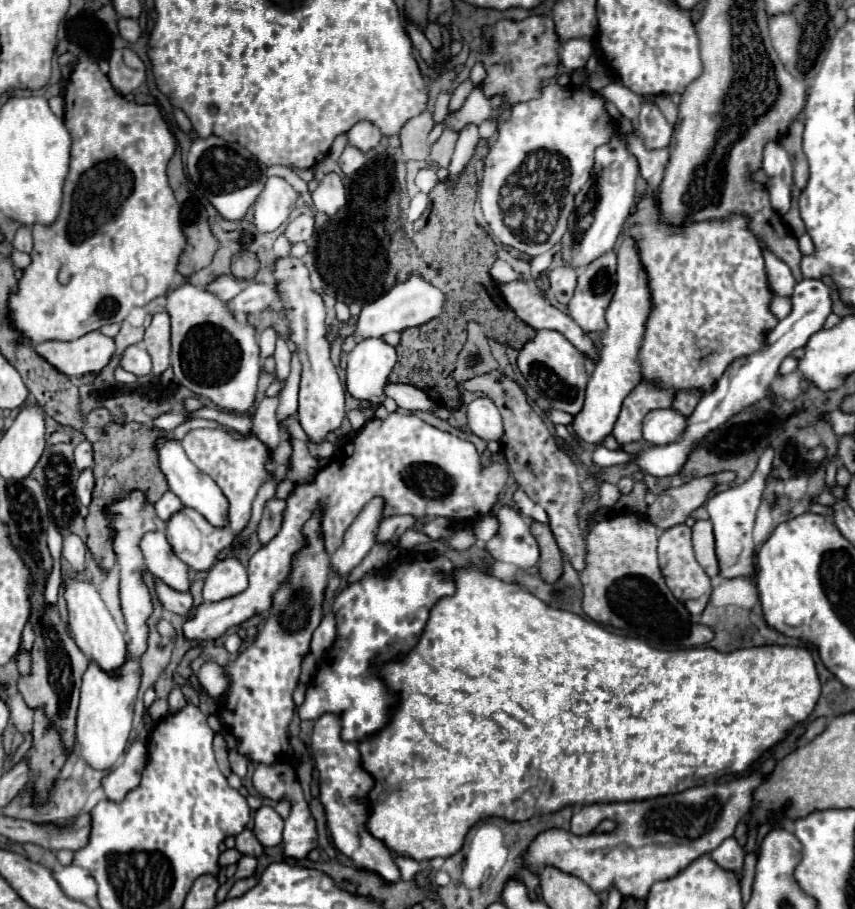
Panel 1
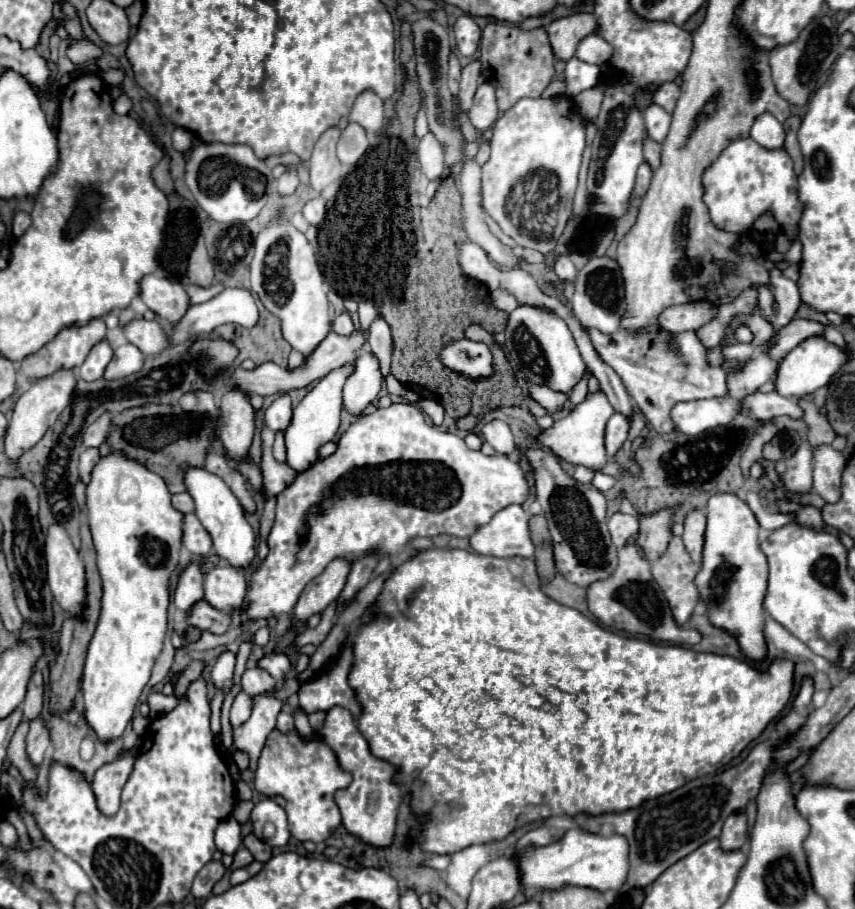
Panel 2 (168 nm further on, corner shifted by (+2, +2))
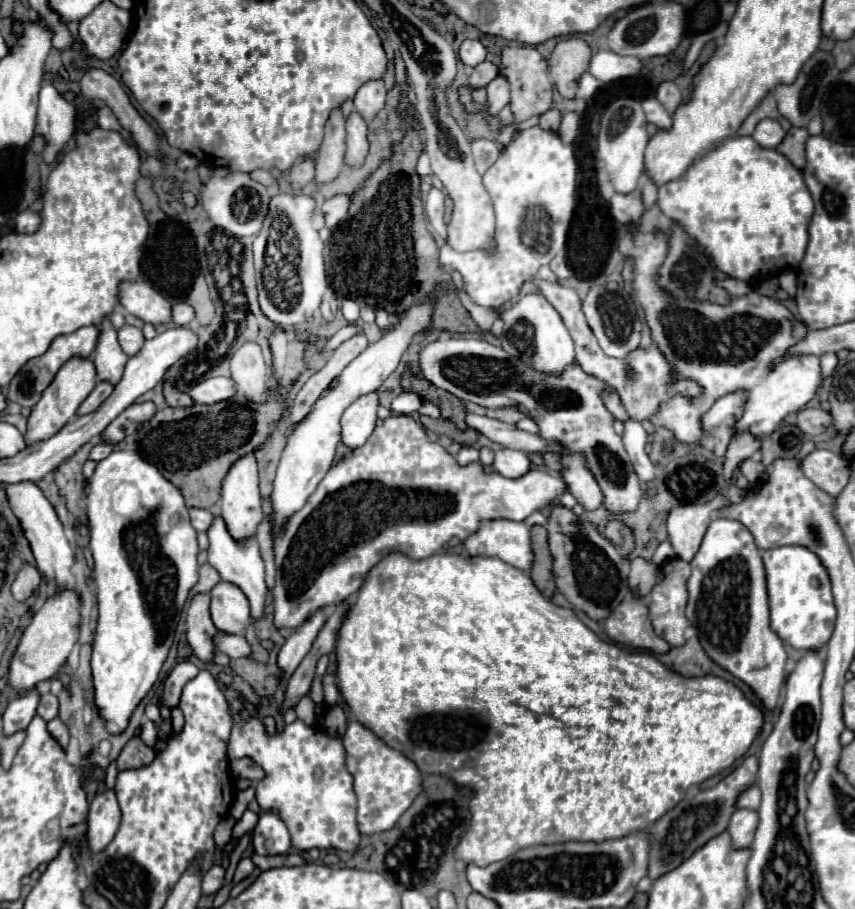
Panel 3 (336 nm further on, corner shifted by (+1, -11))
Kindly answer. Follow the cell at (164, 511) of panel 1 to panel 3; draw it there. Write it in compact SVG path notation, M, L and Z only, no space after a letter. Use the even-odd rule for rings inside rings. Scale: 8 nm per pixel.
M190 509L190 521L196 531L206 531L212 523L212 511L206 509Z

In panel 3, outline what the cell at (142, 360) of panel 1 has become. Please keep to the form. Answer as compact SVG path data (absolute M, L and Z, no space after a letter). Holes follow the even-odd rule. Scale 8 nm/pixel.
M100 381L100 383L94 387L94 391L84 399L84 403L80 405L78 413L80 413L80 415L86 415L86 413L94 411L106 397L110 397L112 391L114 391L114 385L110 385L108 381Z

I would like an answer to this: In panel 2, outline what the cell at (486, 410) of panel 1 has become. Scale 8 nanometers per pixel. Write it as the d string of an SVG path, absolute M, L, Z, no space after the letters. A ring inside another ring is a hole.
M493 420L483 426L483 440L493 446L497 454L513 454L515 452L515 442L509 426L503 420Z

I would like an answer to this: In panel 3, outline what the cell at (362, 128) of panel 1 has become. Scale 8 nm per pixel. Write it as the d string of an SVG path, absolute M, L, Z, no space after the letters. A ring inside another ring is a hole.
M368 81L358 89L354 97L354 109L366 123L372 123L384 107L384 99L386 99L384 81Z

